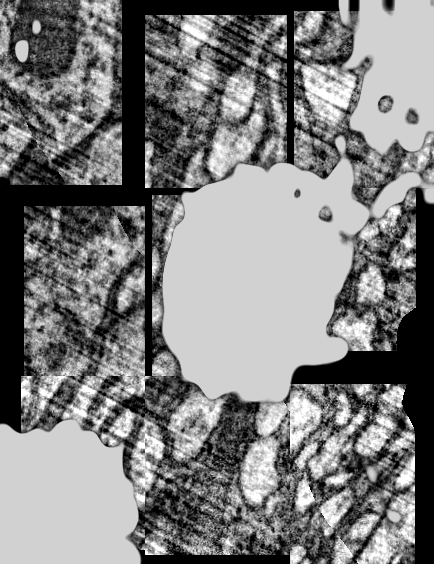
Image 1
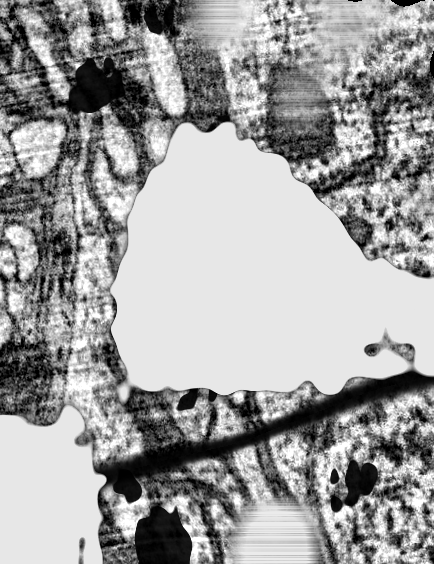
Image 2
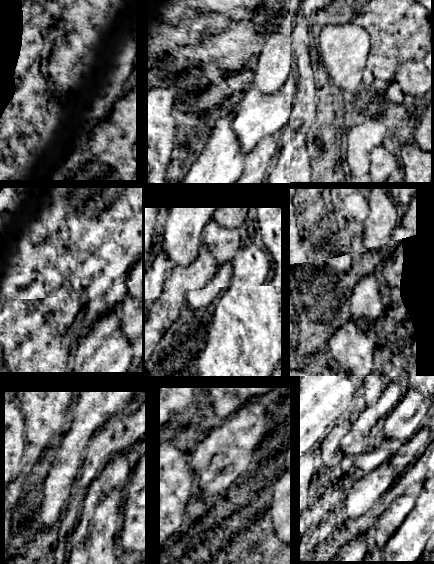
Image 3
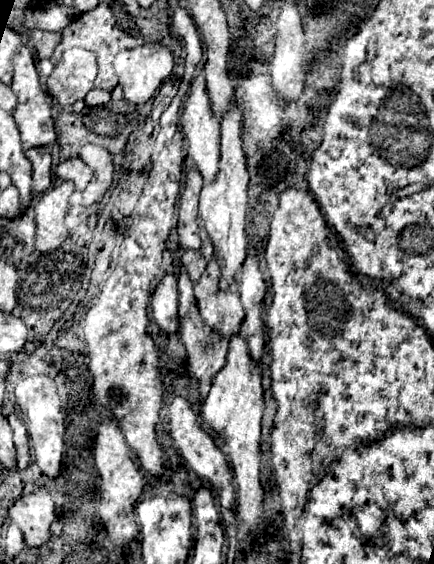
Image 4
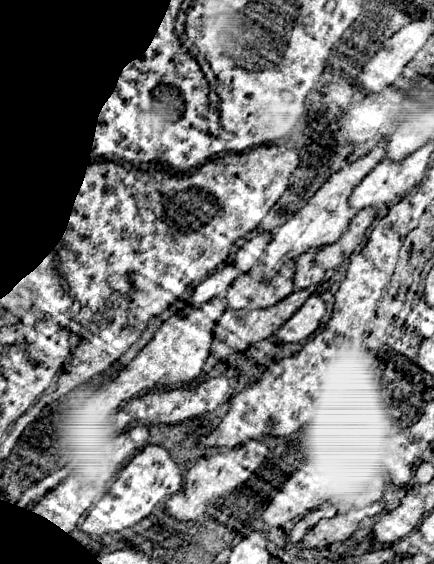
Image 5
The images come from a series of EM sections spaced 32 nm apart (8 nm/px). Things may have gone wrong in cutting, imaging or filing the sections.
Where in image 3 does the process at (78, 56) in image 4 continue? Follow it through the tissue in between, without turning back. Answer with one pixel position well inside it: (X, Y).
(411, 77)

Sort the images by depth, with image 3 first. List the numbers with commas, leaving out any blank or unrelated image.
3, 1, 2, 5, 4

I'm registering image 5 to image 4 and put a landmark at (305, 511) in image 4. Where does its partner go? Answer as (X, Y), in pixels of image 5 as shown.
(57, 371)

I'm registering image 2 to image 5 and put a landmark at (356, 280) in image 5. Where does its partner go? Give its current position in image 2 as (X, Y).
(102, 300)

